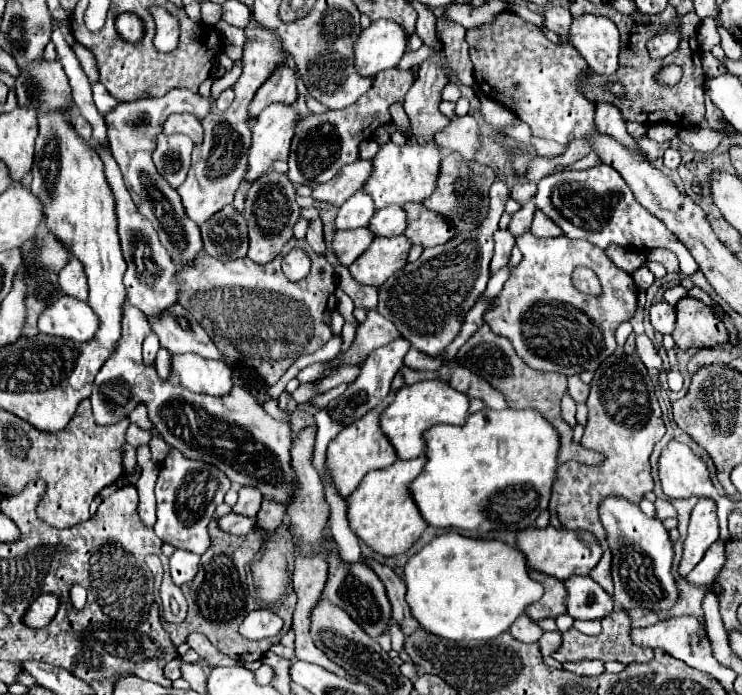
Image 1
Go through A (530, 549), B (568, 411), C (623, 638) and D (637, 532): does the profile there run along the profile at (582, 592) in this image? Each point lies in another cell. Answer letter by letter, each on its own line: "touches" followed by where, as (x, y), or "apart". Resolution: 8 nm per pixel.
A: touches (576, 574)
B: apart
C: touches (608, 614)
D: touches (614, 601)

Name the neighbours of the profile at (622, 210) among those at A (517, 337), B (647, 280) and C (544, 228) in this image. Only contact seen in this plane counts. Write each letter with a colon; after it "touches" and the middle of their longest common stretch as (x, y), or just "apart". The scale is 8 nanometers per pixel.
A: touches (584, 240)
B: apart
C: touches (551, 220)

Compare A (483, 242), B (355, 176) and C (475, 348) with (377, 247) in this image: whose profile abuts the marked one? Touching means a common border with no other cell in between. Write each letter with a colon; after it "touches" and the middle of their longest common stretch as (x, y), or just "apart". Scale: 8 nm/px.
A: touches (391, 276)
B: apart
C: apart

